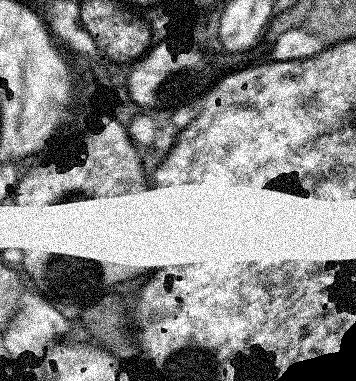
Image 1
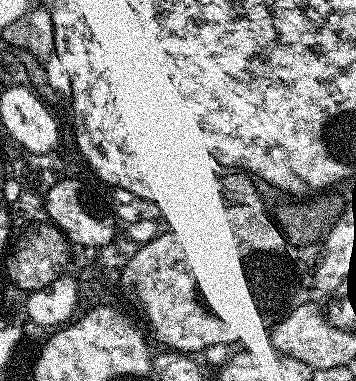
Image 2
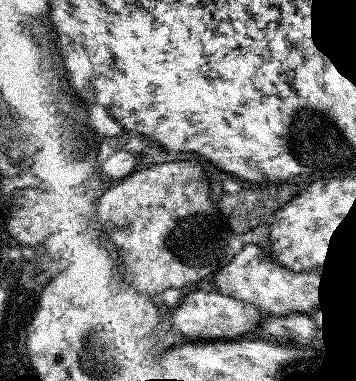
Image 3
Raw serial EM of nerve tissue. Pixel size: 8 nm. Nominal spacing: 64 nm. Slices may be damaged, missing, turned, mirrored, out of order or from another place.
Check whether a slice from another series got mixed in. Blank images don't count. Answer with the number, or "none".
none

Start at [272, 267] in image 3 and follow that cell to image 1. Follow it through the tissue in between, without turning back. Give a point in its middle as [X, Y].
[36, 326]

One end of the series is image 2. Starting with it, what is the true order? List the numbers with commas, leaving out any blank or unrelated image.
2, 1, 3

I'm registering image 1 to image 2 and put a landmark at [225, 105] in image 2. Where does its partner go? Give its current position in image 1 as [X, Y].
[218, 178]

